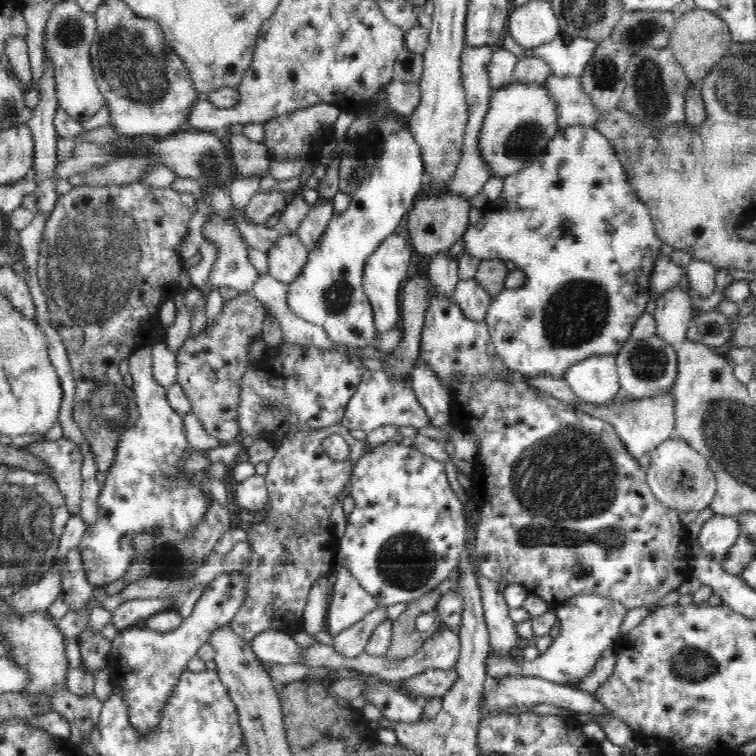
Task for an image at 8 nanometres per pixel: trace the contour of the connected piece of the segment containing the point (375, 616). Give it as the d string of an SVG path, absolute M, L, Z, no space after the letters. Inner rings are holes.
M378 606L350 628L334 635L332 647L346 657L355 657L364 653L367 640L382 620L389 620L388 614L386 607Z

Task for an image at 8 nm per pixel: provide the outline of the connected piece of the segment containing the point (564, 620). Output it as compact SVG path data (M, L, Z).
M584 593L572 596L566 602L553 607L551 616L556 616L560 621L560 631L553 638L551 646L543 654L540 654L536 660L528 662L524 659L508 659L502 657L502 655L496 656L491 650L485 662L487 673L493 678L502 678L502 676L535 676L536 678L543 678L558 684L577 683L581 681L581 678L588 676L593 671L598 659L606 651L606 648L613 648L616 645L618 638L621 636L620 626L624 622L626 612L628 612L628 609L622 603L605 596Z

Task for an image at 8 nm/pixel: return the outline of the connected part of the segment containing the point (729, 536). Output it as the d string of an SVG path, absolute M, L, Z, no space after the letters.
M716 515L706 520L698 532L696 540L704 552L715 560L717 564L722 565L722 560L726 558L726 552L730 551L732 544L740 536L740 523L738 518L732 516Z

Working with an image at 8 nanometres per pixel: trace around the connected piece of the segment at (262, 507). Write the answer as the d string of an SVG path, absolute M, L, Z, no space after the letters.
M256 474L241 481L236 486L232 497L235 497L238 501L240 510L262 515L266 511L270 500L265 477Z

